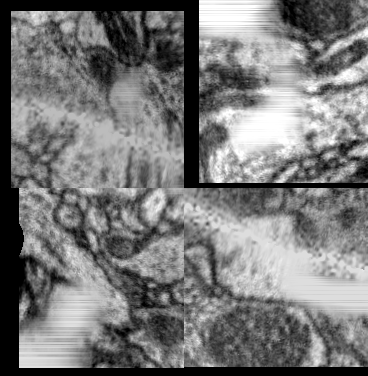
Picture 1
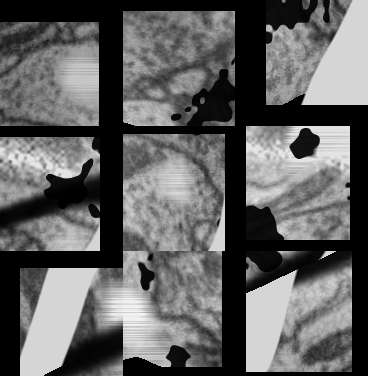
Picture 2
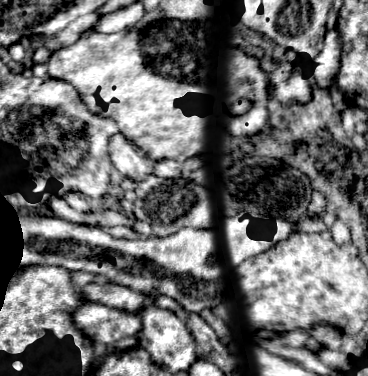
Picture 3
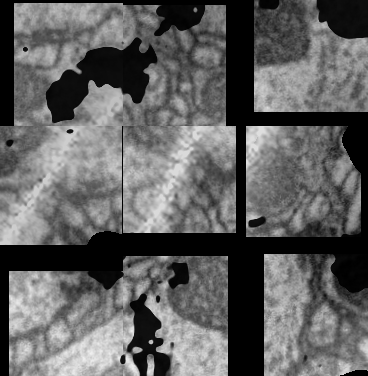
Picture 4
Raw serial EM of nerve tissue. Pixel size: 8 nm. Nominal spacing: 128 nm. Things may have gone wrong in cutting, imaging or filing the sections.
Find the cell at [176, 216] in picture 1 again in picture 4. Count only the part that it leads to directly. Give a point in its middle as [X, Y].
[28, 56]

